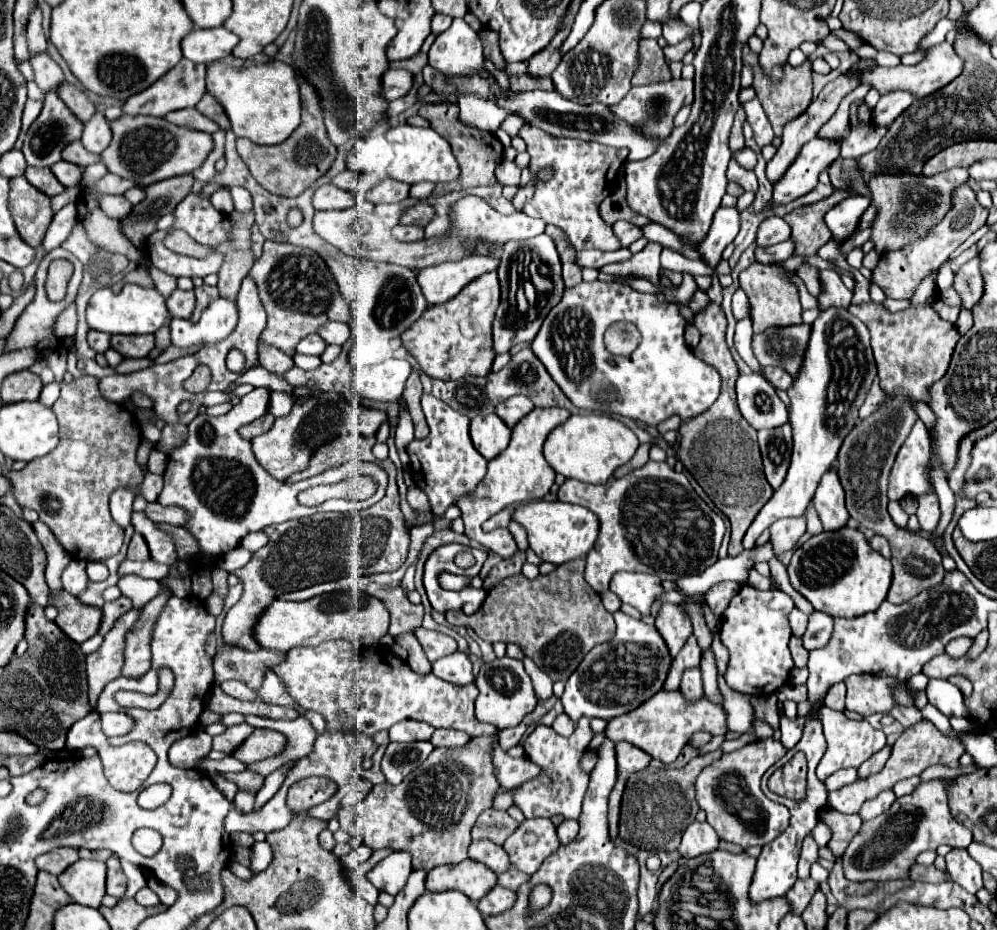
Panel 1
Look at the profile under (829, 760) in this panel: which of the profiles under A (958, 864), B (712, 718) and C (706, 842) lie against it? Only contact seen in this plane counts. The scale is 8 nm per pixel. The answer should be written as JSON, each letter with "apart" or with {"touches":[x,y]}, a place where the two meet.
{"A":"apart","B":"apart","C":"apart"}

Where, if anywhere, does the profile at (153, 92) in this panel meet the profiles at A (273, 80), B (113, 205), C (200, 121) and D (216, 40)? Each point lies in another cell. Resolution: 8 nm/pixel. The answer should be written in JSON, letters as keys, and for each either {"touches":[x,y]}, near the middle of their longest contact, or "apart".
{"A":{"touches":[205,78]},"B":"apart","C":{"touches":[178,109]},"D":{"touches":[194,61]}}

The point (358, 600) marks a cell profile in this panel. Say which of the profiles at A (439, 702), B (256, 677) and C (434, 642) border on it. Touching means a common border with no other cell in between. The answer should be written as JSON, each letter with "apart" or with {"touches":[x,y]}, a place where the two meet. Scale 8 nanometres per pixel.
{"A":{"touches":[325,641]},"B":{"touches":[273,649]},"C":"apart"}

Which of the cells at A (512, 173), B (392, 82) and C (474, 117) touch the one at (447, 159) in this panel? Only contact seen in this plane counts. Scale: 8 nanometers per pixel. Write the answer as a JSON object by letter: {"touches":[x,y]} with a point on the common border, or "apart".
{"A":"apart","B":"apart","C":"apart"}

